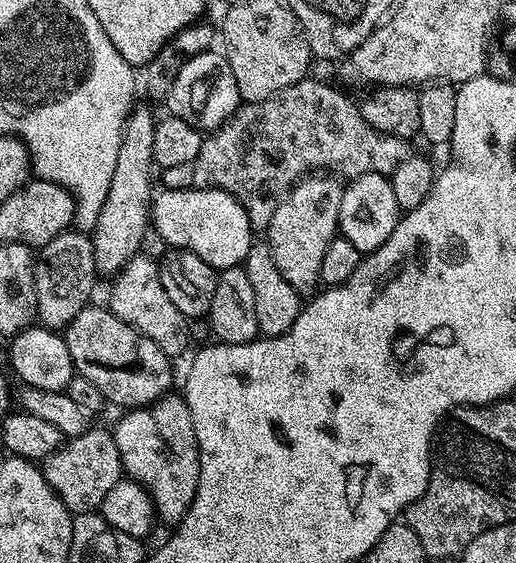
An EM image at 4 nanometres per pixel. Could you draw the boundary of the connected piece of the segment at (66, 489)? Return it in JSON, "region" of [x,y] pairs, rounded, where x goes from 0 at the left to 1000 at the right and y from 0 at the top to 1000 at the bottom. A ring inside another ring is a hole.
{"region":[[[172,758],[159,773],[130,778],[114,798],[81,821],[89,858],[97,858],[112,886],[120,886],[132,909],[141,915],[192,906],[213,865],[221,865],[221,858],[229,858],[240,840],[223,774],[211,764],[207,769],[202,762],[186,760]]]}

